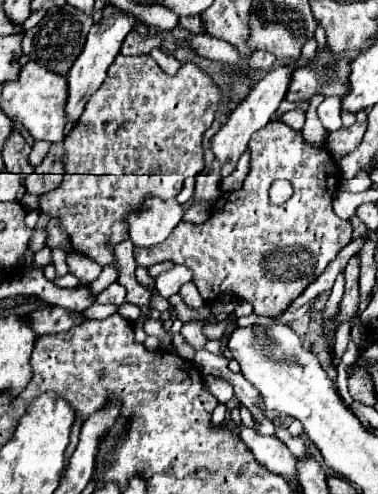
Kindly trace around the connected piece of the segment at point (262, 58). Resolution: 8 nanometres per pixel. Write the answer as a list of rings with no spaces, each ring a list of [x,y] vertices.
[[[256,50],[250,58],[246,58],[246,64],[248,64],[254,72],[260,72],[260,70],[264,70],[266,66],[274,66],[274,64],[276,64],[276,56],[270,54],[270,52],[264,52],[264,50]]]

